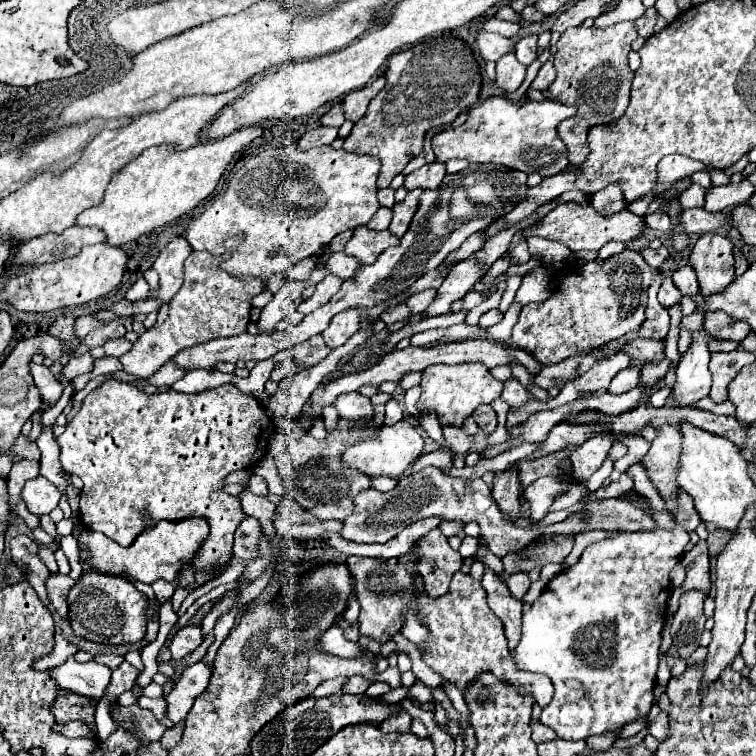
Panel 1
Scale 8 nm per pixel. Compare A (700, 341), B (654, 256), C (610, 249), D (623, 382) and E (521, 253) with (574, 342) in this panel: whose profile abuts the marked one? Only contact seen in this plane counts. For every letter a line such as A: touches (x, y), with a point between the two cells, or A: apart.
A: apart
B: touches (647, 261)
C: touches (610, 255)
D: apart
E: apart

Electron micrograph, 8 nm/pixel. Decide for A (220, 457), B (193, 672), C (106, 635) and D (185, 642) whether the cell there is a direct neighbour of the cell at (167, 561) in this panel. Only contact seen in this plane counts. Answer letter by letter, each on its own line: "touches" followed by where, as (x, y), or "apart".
A: touches (155, 522)
B: apart
C: touches (105, 573)
D: apart

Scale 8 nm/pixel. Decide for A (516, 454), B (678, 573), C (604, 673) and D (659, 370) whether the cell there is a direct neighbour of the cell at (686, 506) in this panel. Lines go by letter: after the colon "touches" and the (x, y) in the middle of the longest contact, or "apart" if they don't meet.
A: apart
B: apart
C: touches (682, 527)
D: apart

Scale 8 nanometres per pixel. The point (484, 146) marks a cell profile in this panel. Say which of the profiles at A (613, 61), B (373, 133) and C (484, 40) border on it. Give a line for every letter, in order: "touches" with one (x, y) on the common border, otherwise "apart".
A: touches (562, 121)
B: touches (473, 105)
C: apart

